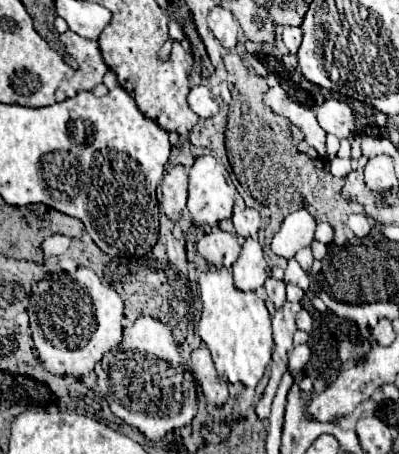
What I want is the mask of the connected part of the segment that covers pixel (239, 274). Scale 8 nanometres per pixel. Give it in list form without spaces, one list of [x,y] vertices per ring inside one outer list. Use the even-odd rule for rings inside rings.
[[[247,239],[243,243],[243,251],[239,259],[233,263],[233,283],[239,291],[255,291],[271,277],[271,269],[267,267],[263,249],[257,241]]]

